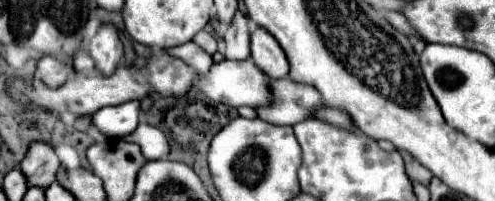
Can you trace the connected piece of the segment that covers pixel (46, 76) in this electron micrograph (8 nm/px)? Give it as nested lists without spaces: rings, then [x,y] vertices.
[[[41,57],[35,69],[35,81],[45,83],[51,89],[57,89],[57,85],[63,85],[69,73],[71,73],[71,65],[65,65],[55,57]]]

